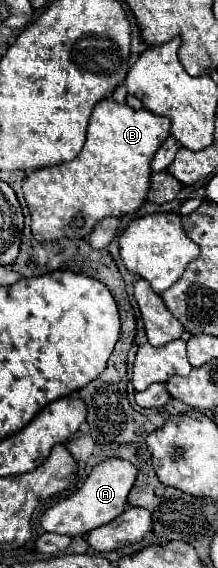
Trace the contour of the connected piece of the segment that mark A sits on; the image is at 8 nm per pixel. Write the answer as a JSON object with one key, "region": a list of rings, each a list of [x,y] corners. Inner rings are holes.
{"region":[[[106,459],[106,461],[98,463],[90,471],[84,485],[72,497],[56,503],[42,515],[42,519],[40,519],[42,529],[48,533],[76,537],[76,535],[86,535],[92,529],[110,523],[124,511],[126,497],[136,481],[136,475],[138,475],[138,469],[132,463],[122,461],[122,459]]]}

